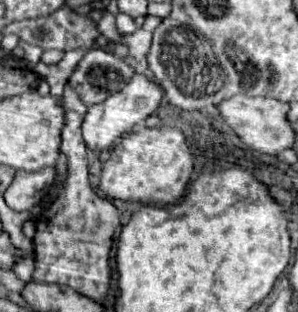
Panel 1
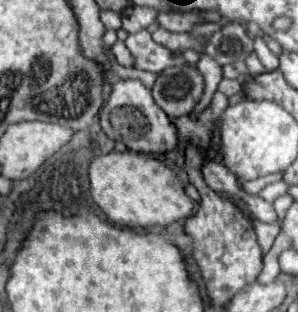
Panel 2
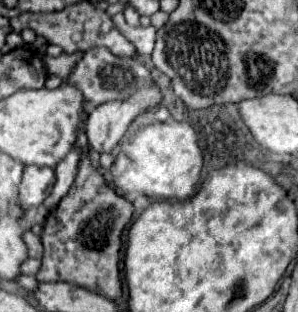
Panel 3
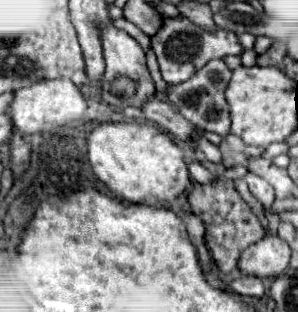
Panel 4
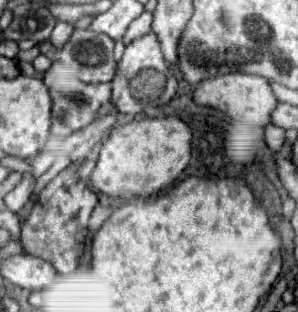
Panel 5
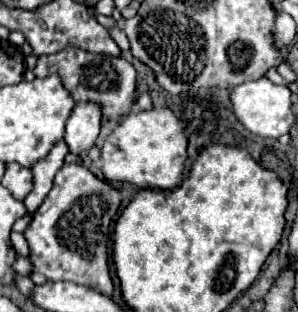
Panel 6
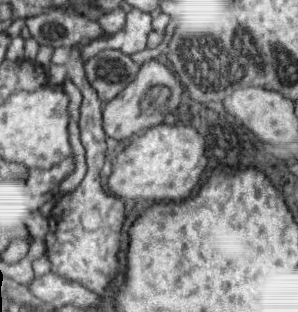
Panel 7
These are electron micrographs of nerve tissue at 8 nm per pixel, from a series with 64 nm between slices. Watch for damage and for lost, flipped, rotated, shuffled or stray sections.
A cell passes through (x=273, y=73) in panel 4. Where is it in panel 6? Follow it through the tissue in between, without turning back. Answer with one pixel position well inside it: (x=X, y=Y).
(x=20, y=124)

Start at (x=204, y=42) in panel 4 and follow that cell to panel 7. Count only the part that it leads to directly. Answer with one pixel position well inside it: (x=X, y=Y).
(x=108, y=73)

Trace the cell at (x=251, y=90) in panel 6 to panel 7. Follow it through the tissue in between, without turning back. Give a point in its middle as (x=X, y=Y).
(x=267, y=114)

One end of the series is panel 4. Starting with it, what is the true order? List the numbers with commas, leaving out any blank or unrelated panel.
4, 5, 2, 7, 1, 3, 6

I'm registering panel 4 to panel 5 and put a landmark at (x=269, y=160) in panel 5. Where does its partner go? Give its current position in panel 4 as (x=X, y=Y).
(x=9, y=172)

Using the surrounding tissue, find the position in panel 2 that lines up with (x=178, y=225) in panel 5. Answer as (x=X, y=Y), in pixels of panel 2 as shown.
(x=113, y=265)

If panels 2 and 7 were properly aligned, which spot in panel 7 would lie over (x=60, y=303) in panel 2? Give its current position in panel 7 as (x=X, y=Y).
(x=246, y=272)

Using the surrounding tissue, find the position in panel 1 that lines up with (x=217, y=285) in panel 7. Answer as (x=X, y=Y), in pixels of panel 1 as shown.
(x=199, y=292)

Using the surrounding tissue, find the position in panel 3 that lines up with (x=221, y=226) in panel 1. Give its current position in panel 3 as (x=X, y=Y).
(x=224, y=227)

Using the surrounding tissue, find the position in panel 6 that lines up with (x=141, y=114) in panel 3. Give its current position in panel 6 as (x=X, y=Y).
(x=119, y=107)

